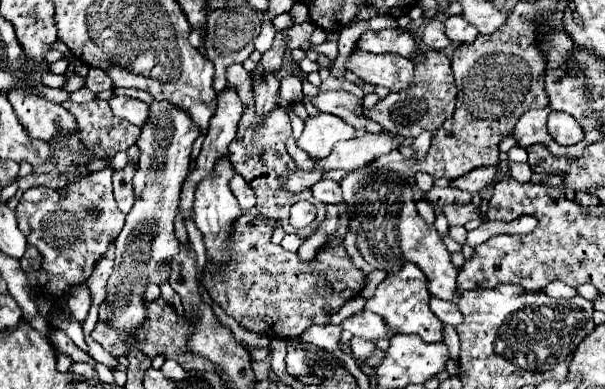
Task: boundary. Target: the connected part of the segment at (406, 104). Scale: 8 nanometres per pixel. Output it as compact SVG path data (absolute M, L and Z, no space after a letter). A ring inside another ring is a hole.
M441 50L425 52L425 58L415 64L415 80L403 92L391 92L387 98L379 100L371 110L361 106L361 114L381 124L387 132L399 134L403 138L419 136L423 130L435 132L453 114L457 98L457 88L453 80L453 70L449 58Z

